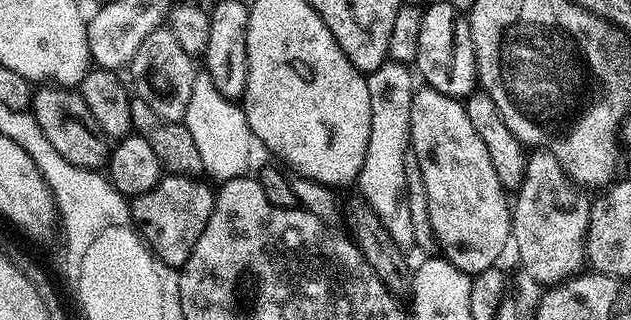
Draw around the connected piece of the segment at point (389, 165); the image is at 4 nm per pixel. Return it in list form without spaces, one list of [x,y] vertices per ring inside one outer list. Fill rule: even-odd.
[[[386,62],[379,70],[368,73],[367,94],[371,94],[371,138],[367,138],[367,158],[363,158],[361,173],[357,175],[356,187],[361,187],[360,199],[379,214],[387,234],[395,238],[400,248],[414,247],[412,240],[410,207],[407,202],[407,181],[404,159],[411,149],[411,102],[415,91],[414,73],[404,64]]]

